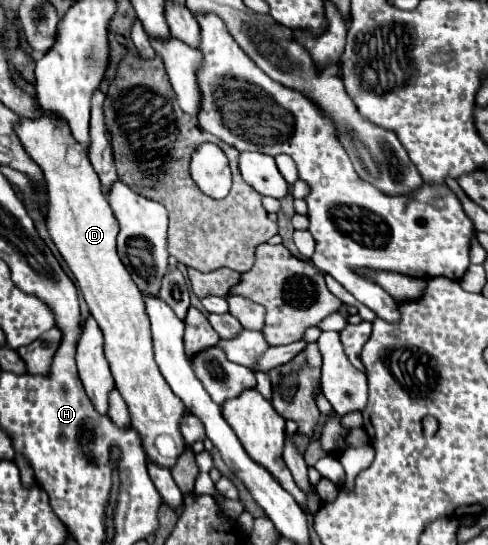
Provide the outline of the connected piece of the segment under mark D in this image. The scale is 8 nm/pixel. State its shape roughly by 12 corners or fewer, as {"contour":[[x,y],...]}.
{"contour":[[40,112],[16,132],[44,172],[48,232],[104,334],[146,456],[184,452],[144,300],[84,148]]}

